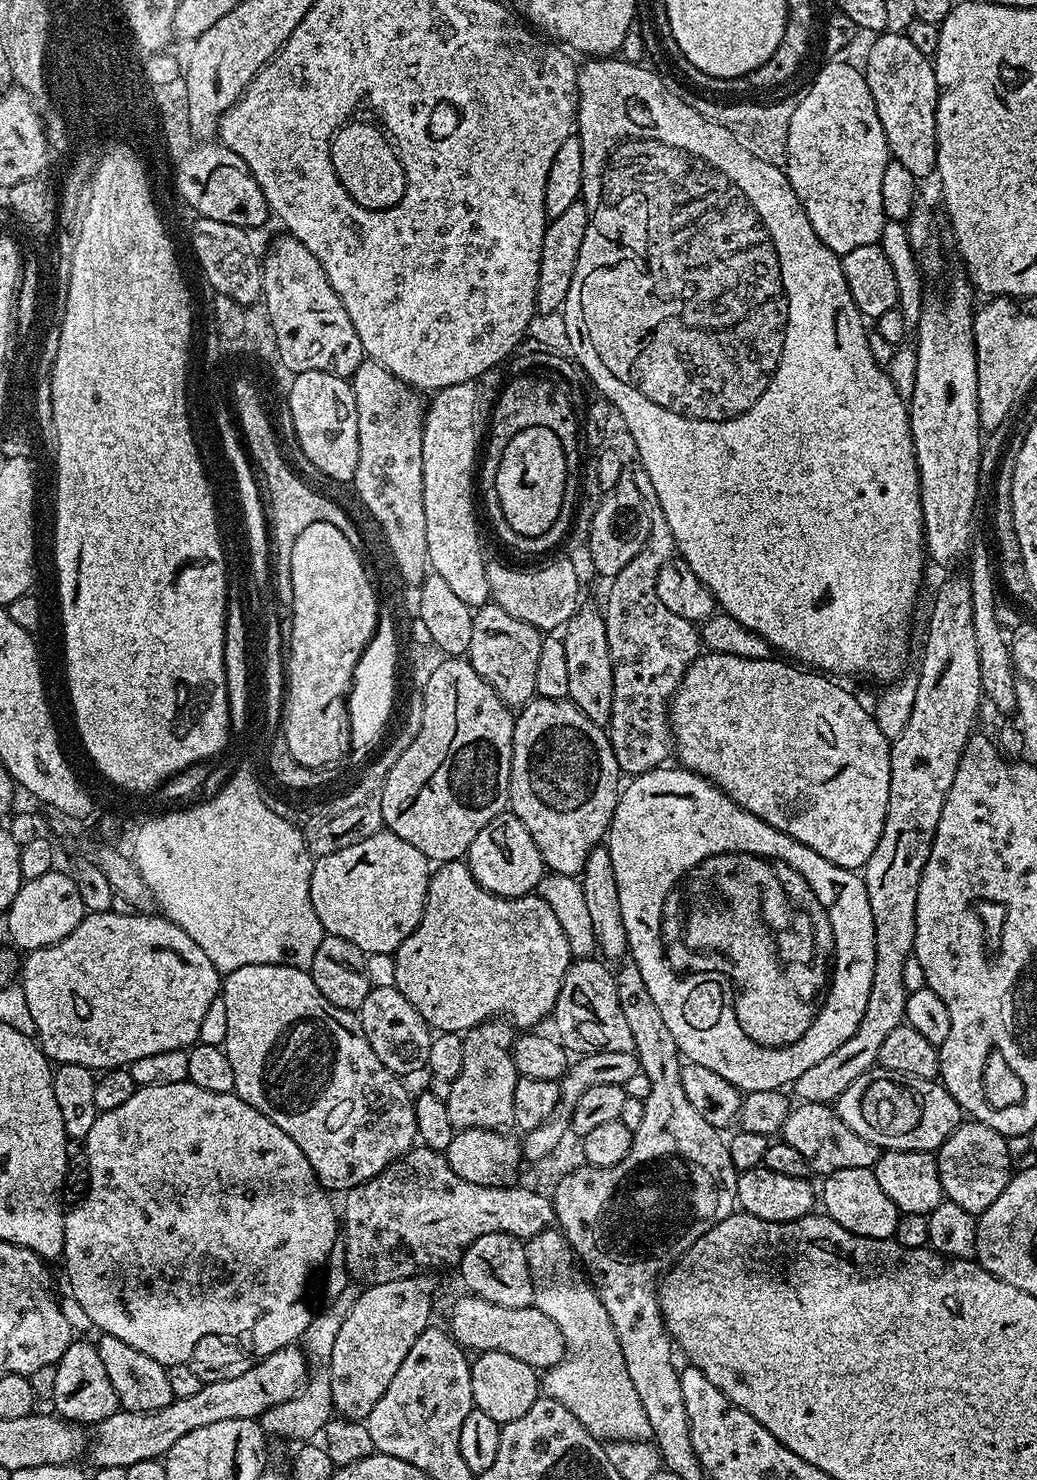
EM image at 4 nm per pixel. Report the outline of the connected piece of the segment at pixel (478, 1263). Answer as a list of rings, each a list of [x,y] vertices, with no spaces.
[[[501,1232],[486,1234],[464,1251],[458,1265],[459,1272],[468,1287],[465,1289],[471,1295],[486,1298],[486,1302],[494,1302],[494,1306],[533,1307],[532,1275],[528,1265],[528,1249],[523,1240],[516,1240]]]

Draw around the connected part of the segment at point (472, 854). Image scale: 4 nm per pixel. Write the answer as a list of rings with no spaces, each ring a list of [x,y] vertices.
[[[511,810],[501,812],[486,826],[482,826],[478,838],[470,842],[466,863],[478,886],[493,892],[495,896],[526,896],[535,893],[539,889],[540,879],[546,874],[544,859],[534,838],[530,838],[530,830],[522,826]]]

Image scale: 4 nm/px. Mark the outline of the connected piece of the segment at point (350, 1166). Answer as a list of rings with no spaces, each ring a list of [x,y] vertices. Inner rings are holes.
[[[255,964],[254,966],[242,966],[238,970],[227,973],[222,980],[222,1004],[224,1000],[224,1040],[222,1047],[226,1058],[230,1058],[230,1066],[234,1069],[234,1086],[236,1095],[246,1101],[254,1110],[258,1110],[278,1130],[290,1134],[294,1138],[294,1146],[306,1154],[306,1162],[314,1170],[318,1182],[329,1193],[343,1194],[348,1189],[366,1182],[377,1176],[388,1164],[393,1164],[417,1143],[416,1134],[416,1105],[413,1097],[408,1097],[404,1089],[405,1081],[395,1072],[386,1070],[382,1062],[378,1062],[378,1054],[370,1050],[370,1042],[366,1042],[366,1034],[362,1034],[360,1018],[356,1012],[347,1012],[322,998],[322,990],[314,986],[314,978],[311,971],[303,968],[291,968],[289,964]]]

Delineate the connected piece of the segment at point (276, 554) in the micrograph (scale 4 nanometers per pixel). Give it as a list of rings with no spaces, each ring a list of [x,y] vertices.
[[[248,408],[248,412],[244,412],[244,425],[238,428],[239,435],[242,436],[248,432],[248,437],[243,440],[252,440],[252,448],[247,452],[251,463],[254,465],[257,473],[264,472],[264,480],[262,478],[262,492],[266,497],[266,519],[267,527],[270,529],[270,569],[271,583],[274,585],[275,595],[282,598],[287,597],[290,592],[290,569],[288,563],[292,557],[292,547],[298,538],[298,534],[302,534],[302,530],[306,530],[306,526],[310,526],[314,522],[322,522],[329,520],[331,524],[336,524],[342,529],[347,529],[348,516],[335,504],[332,500],[327,500],[320,492],[315,492],[306,481],[300,476],[295,476],[288,469],[288,464],[284,461],[284,456],[280,453],[280,444],[276,441],[276,432],[272,429],[273,417],[260,416],[262,408]]]

